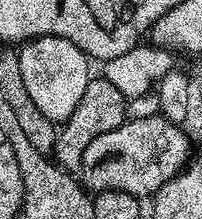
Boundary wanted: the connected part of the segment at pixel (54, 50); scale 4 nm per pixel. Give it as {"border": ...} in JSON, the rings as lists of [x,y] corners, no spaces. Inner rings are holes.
{"border":[[[39,36],[35,40],[28,40],[18,49],[17,55],[21,78],[38,110],[56,124],[66,123],[81,102],[91,79],[90,59],[73,42],[56,36]]]}

